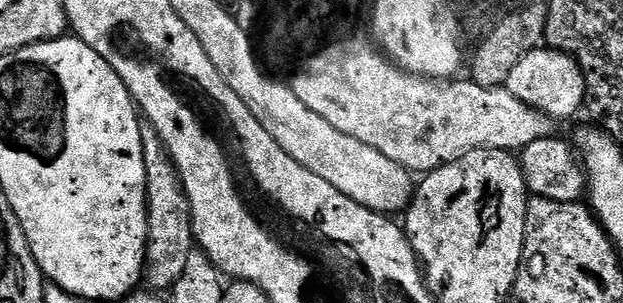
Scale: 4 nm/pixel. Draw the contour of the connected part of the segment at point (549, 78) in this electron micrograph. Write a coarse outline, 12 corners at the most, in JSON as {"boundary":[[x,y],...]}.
{"boundary":[[527,52],[504,89],[554,120],[586,105],[569,54]]}

